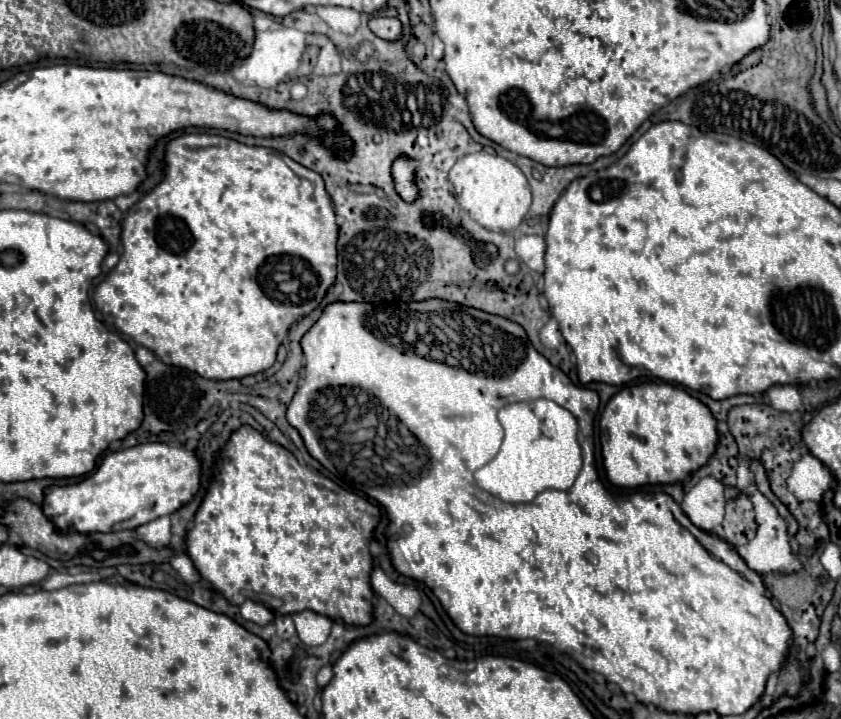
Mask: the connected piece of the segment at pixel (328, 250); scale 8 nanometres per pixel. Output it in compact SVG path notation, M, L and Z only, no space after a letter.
M182 134L180 138L174 138L166 148L166 164L168 164L166 178L126 212L124 218L126 222L122 224L124 254L118 266L106 276L106 282L98 284L93 289L94 306L102 312L106 324L114 326L122 334L128 334L140 346L152 350L160 360L164 360L164 364L198 372L200 376L210 380L232 380L232 378L240 380L264 372L274 364L276 350L286 338L290 326L298 322L302 316L310 314L314 308L318 308L328 288L336 280L338 226L332 200L324 188L324 180L320 174L290 160L282 152L260 146L246 146L236 140L214 134Z

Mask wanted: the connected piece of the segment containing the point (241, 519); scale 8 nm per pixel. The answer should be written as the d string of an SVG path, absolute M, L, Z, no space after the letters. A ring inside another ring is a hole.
M242 426L238 432L232 434L230 442L226 444L226 448L218 456L218 470L220 470L220 476L216 474L216 478L212 480L212 484L208 488L208 494L204 496L204 500L202 500L198 512L196 512L194 528L188 532L188 538L186 538L188 554L190 554L196 570L200 572L200 576L204 580L208 580L220 594L224 594L230 602L234 602L238 606L244 600L254 600L254 602L260 602L260 604L268 606L274 614L298 614L302 610L312 610L312 612L324 614L332 620L340 620L348 626L368 626L374 620L372 612L374 612L374 598L376 598L376 594L372 592L372 586L370 586L370 574L372 574L372 568L374 568L374 558L372 558L368 546L370 546L370 540L374 538L374 528L380 522L378 506L374 506L372 502L368 502L366 498L362 498L354 492L348 492L348 490L340 488L330 478L326 478L318 472L310 472L310 468L302 466L294 458L292 452L288 452L286 448L266 440L260 432L256 432L250 426Z

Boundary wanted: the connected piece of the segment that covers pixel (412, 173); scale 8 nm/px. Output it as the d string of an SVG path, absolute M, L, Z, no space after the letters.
M398 156L392 162L392 182L404 202L414 202L420 196L420 188L416 186L416 160Z

